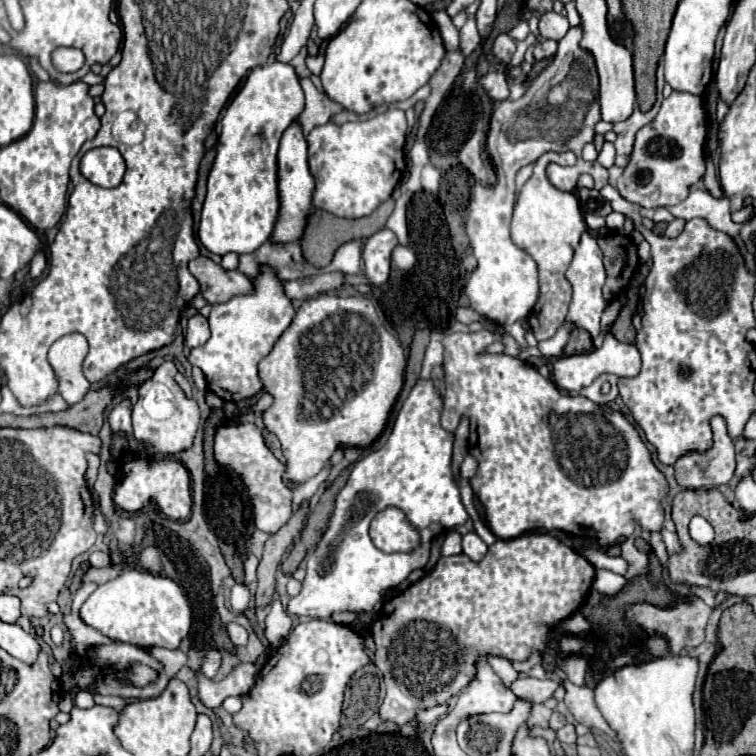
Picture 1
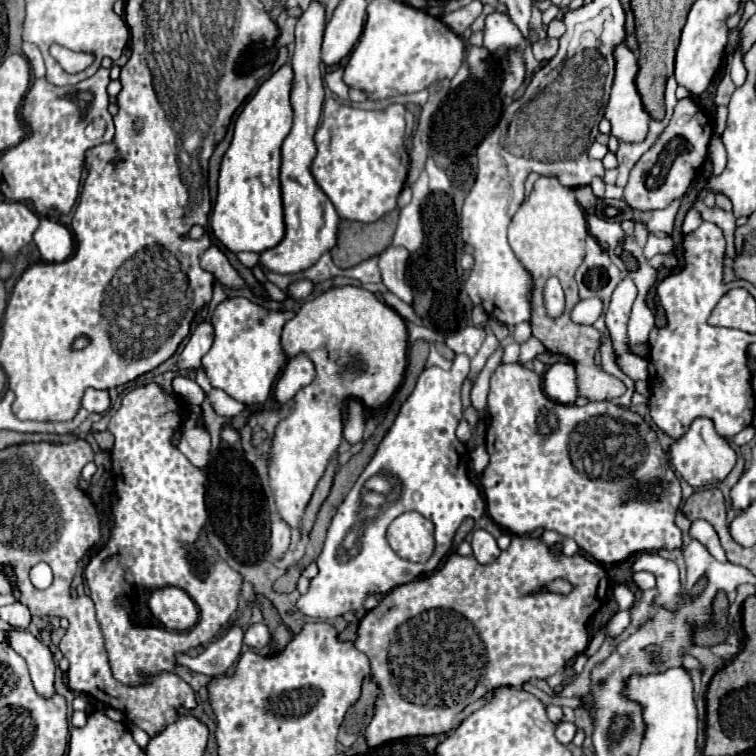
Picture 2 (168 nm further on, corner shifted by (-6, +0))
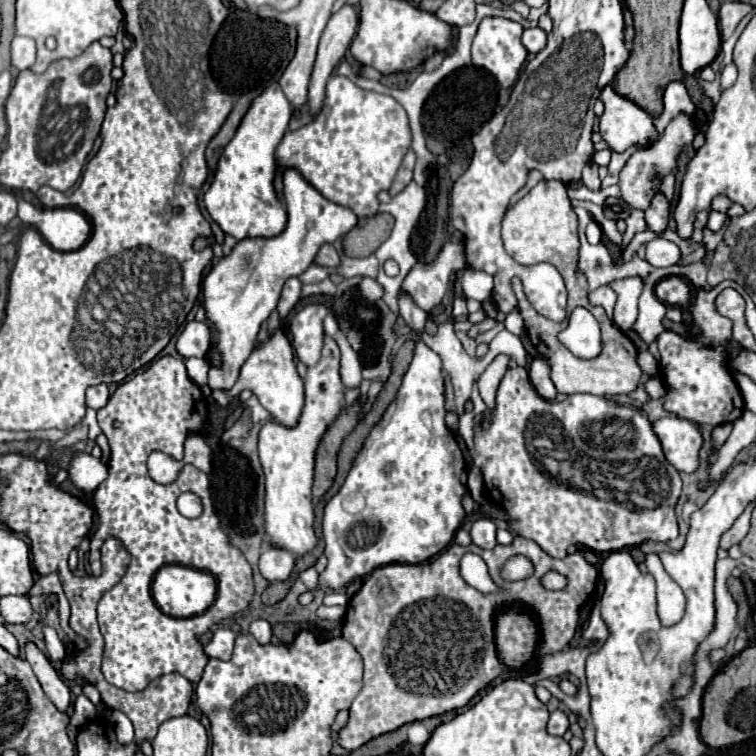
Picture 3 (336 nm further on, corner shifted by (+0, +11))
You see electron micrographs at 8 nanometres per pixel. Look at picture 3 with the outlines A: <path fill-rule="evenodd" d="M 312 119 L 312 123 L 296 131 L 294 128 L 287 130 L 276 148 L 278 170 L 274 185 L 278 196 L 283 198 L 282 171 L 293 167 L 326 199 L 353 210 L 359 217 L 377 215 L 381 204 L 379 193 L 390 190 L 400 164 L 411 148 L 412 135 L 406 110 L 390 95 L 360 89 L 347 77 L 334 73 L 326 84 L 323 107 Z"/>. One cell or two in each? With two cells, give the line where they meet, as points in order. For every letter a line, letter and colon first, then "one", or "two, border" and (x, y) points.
A: one

